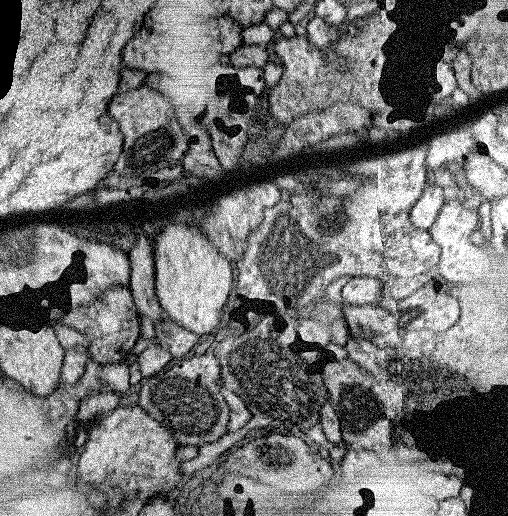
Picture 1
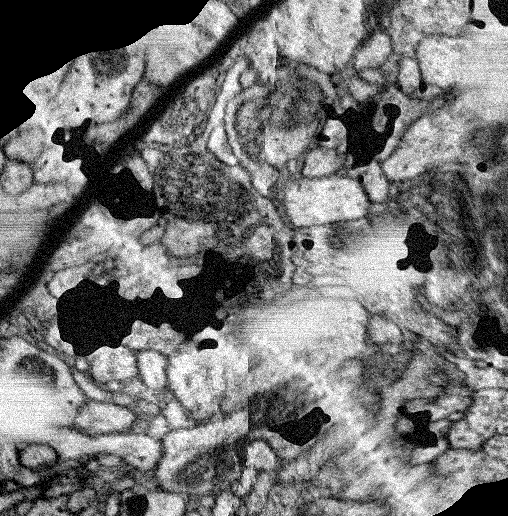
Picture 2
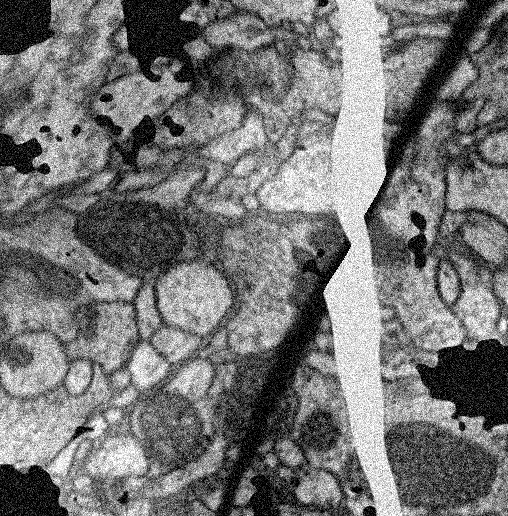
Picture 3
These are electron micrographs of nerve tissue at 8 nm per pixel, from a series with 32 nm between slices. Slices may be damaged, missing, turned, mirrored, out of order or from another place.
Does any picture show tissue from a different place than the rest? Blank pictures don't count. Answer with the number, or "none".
none

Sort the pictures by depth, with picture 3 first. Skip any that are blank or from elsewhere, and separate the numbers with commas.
3, 1, 2

